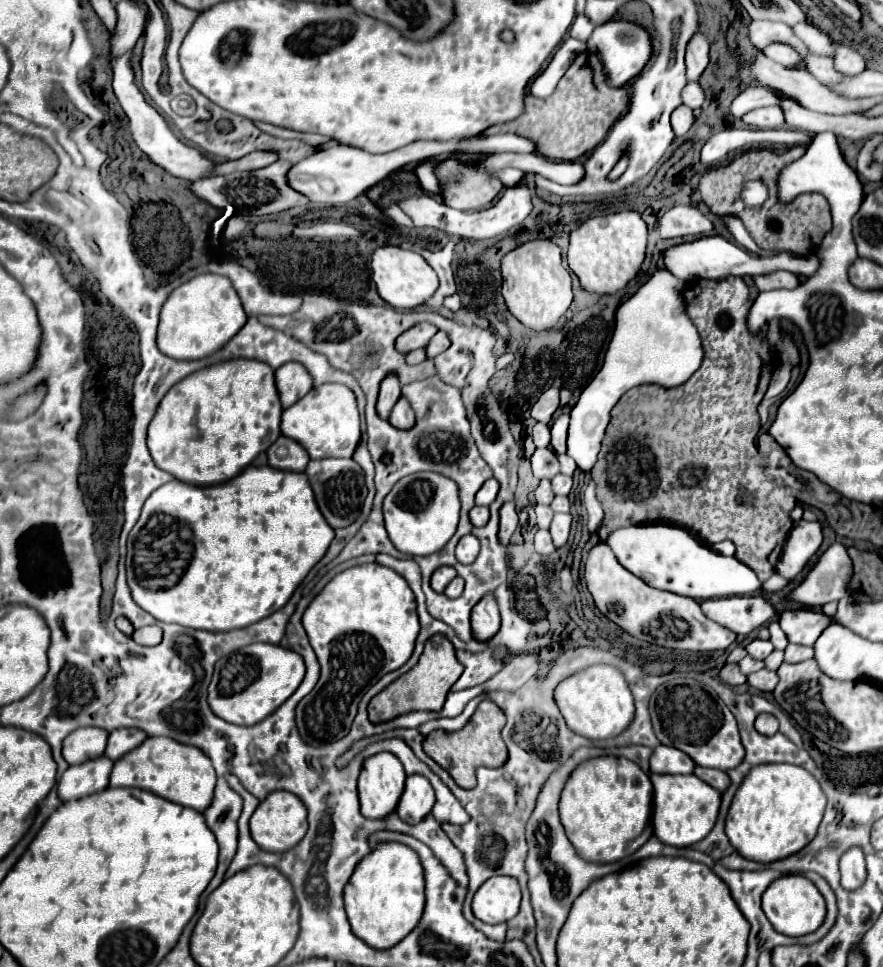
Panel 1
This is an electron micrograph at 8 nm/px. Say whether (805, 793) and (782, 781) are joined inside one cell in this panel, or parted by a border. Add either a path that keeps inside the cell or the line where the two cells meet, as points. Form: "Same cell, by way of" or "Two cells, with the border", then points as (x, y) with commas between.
Same cell, by way of (779, 787)

